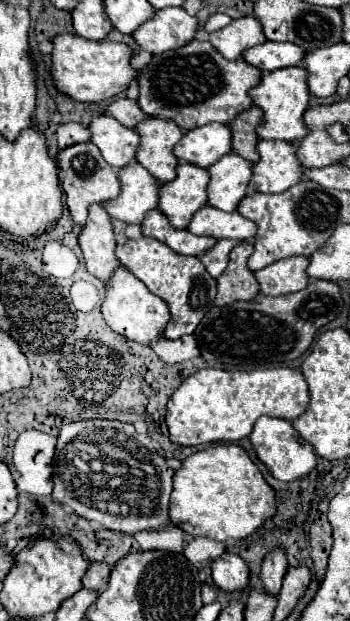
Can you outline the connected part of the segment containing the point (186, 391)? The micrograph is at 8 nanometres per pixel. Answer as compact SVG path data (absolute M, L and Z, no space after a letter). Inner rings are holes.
M204 368L186 378L170 396L166 404L166 426L170 440L180 446L236 442L250 436L260 416L292 422L306 410L308 402L308 384L304 376L292 368L260 368L250 372Z

